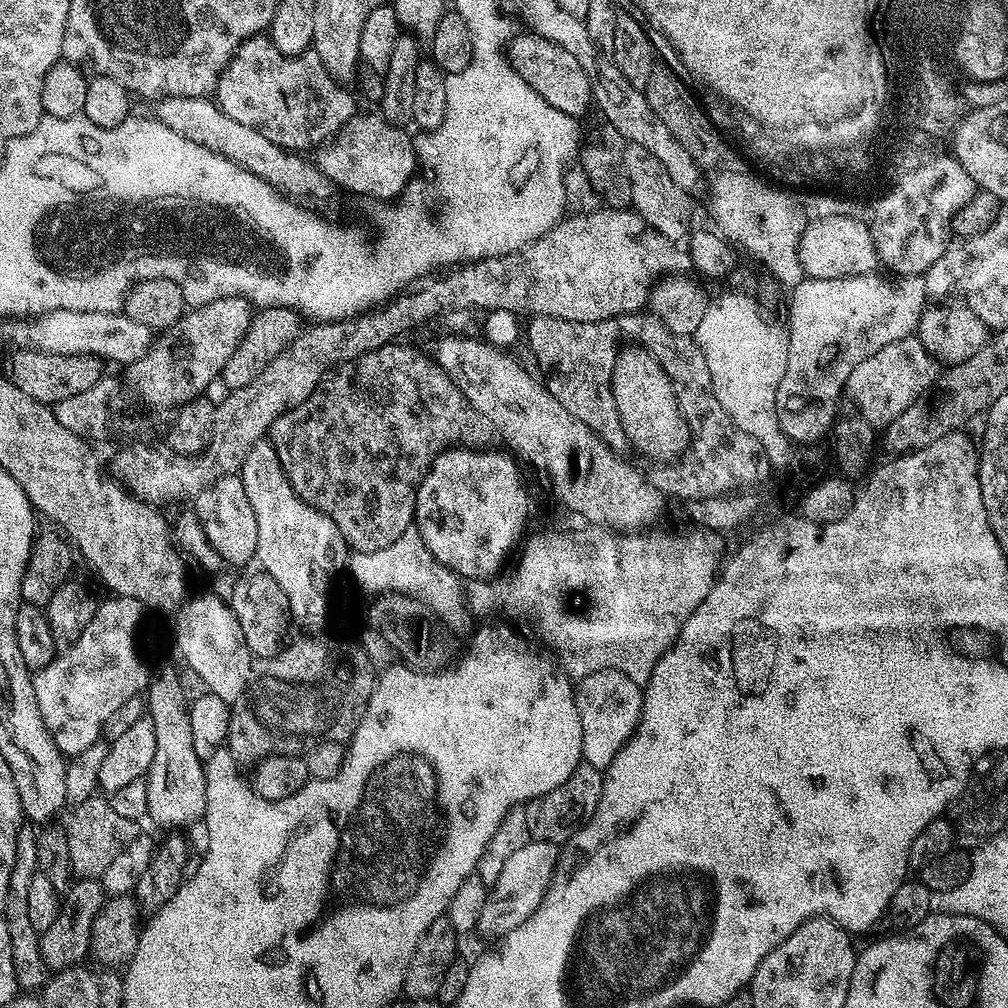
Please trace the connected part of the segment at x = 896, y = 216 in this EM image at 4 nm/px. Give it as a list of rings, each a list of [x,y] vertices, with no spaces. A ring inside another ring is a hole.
[[[955,156],[951,160],[938,158],[937,160],[926,160],[917,163],[917,168],[913,172],[908,172],[889,191],[883,193],[883,203],[876,207],[876,221],[872,227],[874,250],[877,261],[889,268],[889,273],[897,277],[906,276],[923,277],[924,273],[942,258],[950,250],[954,237],[954,221],[963,212],[978,191],[978,186],[966,174],[966,170]]]

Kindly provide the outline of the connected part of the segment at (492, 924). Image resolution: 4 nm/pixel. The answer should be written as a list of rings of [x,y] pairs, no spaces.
[[[532,840],[522,846],[521,849],[514,849],[507,853],[504,865],[496,876],[496,885],[491,885],[488,898],[480,910],[480,916],[476,919],[476,928],[481,932],[496,932],[503,934],[514,930],[522,924],[534,912],[544,894],[550,887],[553,879],[552,867],[556,864],[555,843],[547,840]]]

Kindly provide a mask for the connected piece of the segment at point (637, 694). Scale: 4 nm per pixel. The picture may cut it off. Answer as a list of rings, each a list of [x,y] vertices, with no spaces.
[[[607,668],[579,677],[574,691],[582,722],[583,763],[606,770],[612,765],[613,757],[624,748],[640,721],[640,711],[644,705],[641,685],[635,684],[626,674]]]

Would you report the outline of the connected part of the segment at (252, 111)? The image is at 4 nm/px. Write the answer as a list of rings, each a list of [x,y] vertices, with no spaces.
[[[261,34],[243,45],[228,64],[216,87],[214,100],[227,116],[234,118],[234,122],[242,122],[242,126],[258,130],[262,138],[270,138],[270,142],[285,150],[302,150],[298,148],[310,144],[317,145],[329,136],[335,135],[337,129],[351,116],[357,115],[356,100],[348,91],[345,85],[330,78],[326,66],[322,66],[316,52],[309,50],[301,56],[283,56],[273,46],[271,39]]]

